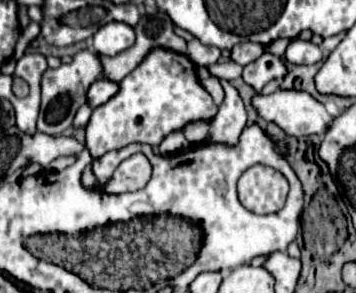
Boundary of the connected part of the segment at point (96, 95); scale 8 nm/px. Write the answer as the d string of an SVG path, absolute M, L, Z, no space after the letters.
M108 79L94 81L88 89L88 105L94 109L94 107L106 103L116 93L116 89L118 89L118 83L112 83Z

